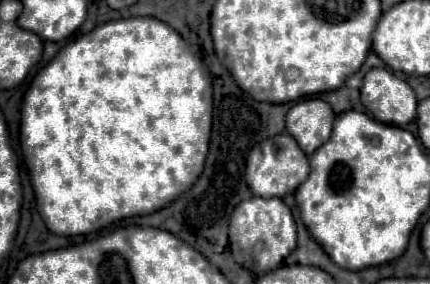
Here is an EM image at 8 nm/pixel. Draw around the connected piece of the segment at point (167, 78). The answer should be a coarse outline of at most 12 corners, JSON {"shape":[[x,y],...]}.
{"shape":[[155,17],[29,85],[39,215],[85,235],[199,179],[211,75]]}

